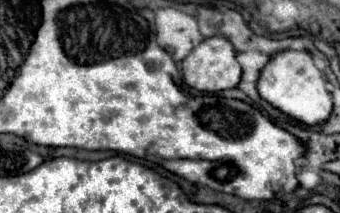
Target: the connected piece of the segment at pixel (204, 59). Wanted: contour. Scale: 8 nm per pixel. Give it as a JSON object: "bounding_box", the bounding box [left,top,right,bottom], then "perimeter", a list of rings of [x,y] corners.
{"bounding_box":[182,36,242,92],"perimeter":[[[212,36],[202,40],[182,60],[182,76],[190,88],[220,92],[238,86],[242,68],[236,60],[234,46],[222,36]]]}

